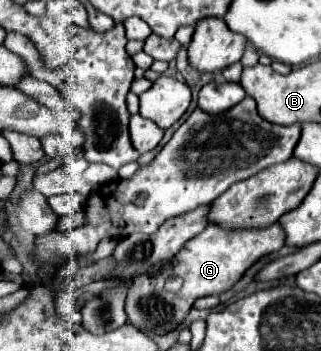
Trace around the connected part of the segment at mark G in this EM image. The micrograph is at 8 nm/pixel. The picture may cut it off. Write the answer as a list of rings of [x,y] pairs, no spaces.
[[[279,222],[263,230],[225,230],[217,224],[209,224],[197,238],[191,238],[175,256],[175,262],[159,274],[135,278],[135,286],[129,290],[125,312],[129,320],[141,330],[153,334],[165,334],[177,328],[189,314],[193,302],[201,296],[221,294],[229,290],[245,270],[261,256],[277,252],[285,244],[285,232]]]

